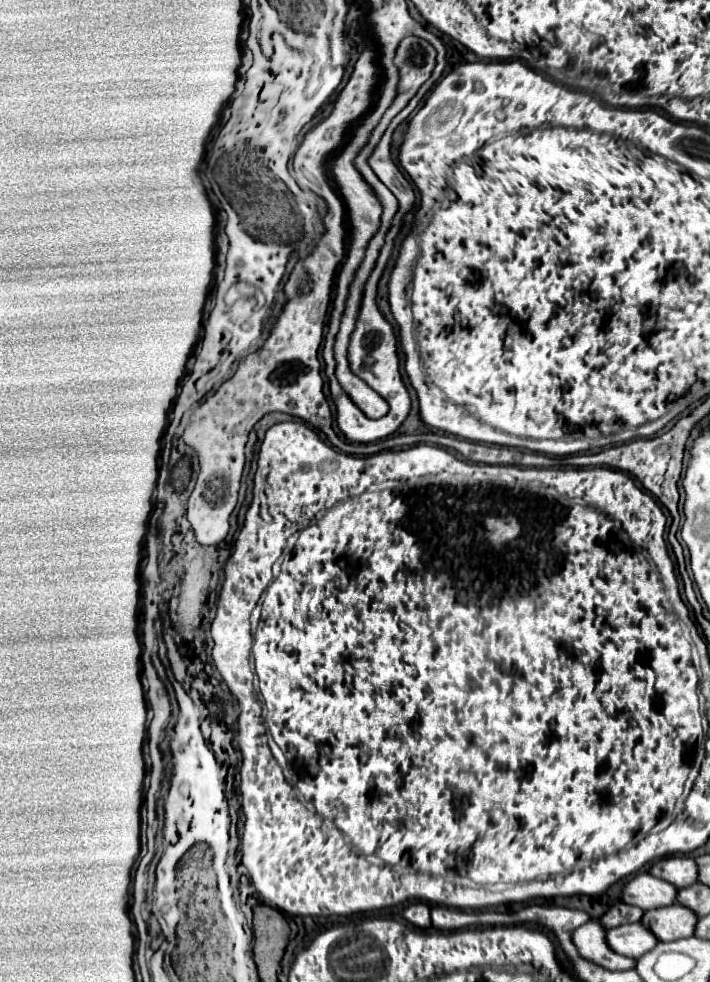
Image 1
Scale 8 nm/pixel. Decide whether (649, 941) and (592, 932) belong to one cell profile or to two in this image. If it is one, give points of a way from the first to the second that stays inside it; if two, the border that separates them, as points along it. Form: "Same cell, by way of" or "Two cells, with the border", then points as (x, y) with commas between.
Two cells, with the border (607, 929), (606, 942), (607, 945), (610, 947), (610, 950), (613, 950), (616, 954), (621, 954), (622, 956), (627, 956), (628, 958), (635, 959)

